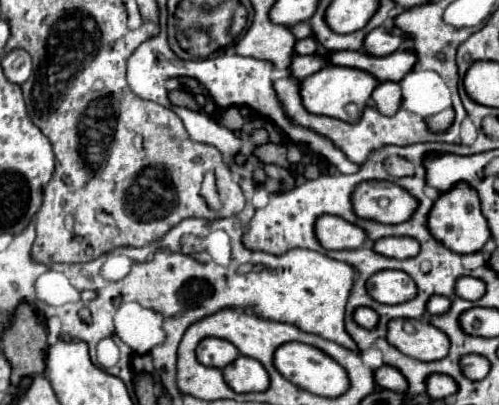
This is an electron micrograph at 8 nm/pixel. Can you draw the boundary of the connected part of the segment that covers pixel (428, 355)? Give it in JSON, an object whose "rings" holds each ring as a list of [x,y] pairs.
{"rings":[[[393,319],[393,323],[389,323],[389,333],[387,333],[389,343],[397,347],[401,353],[417,361],[439,361],[447,357],[449,337],[443,331],[415,319],[413,319],[413,325],[417,331],[405,333],[403,319]]]}

